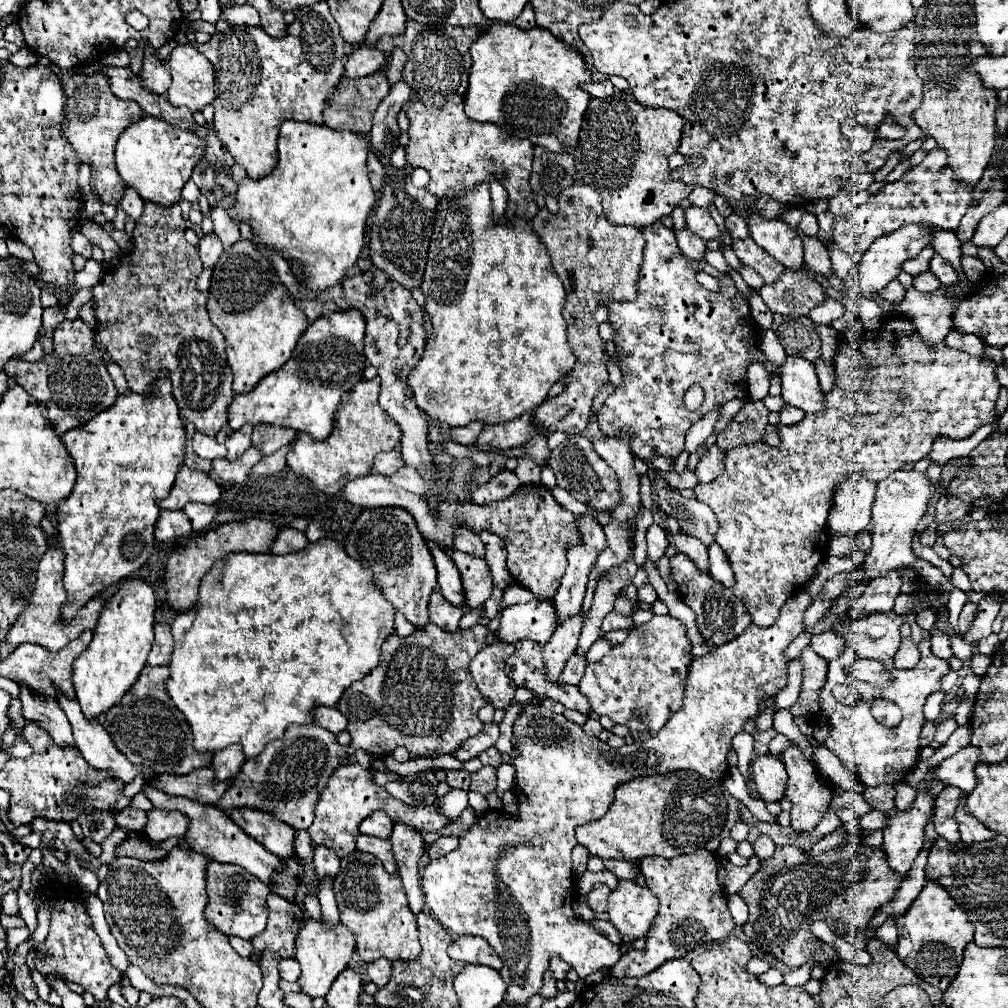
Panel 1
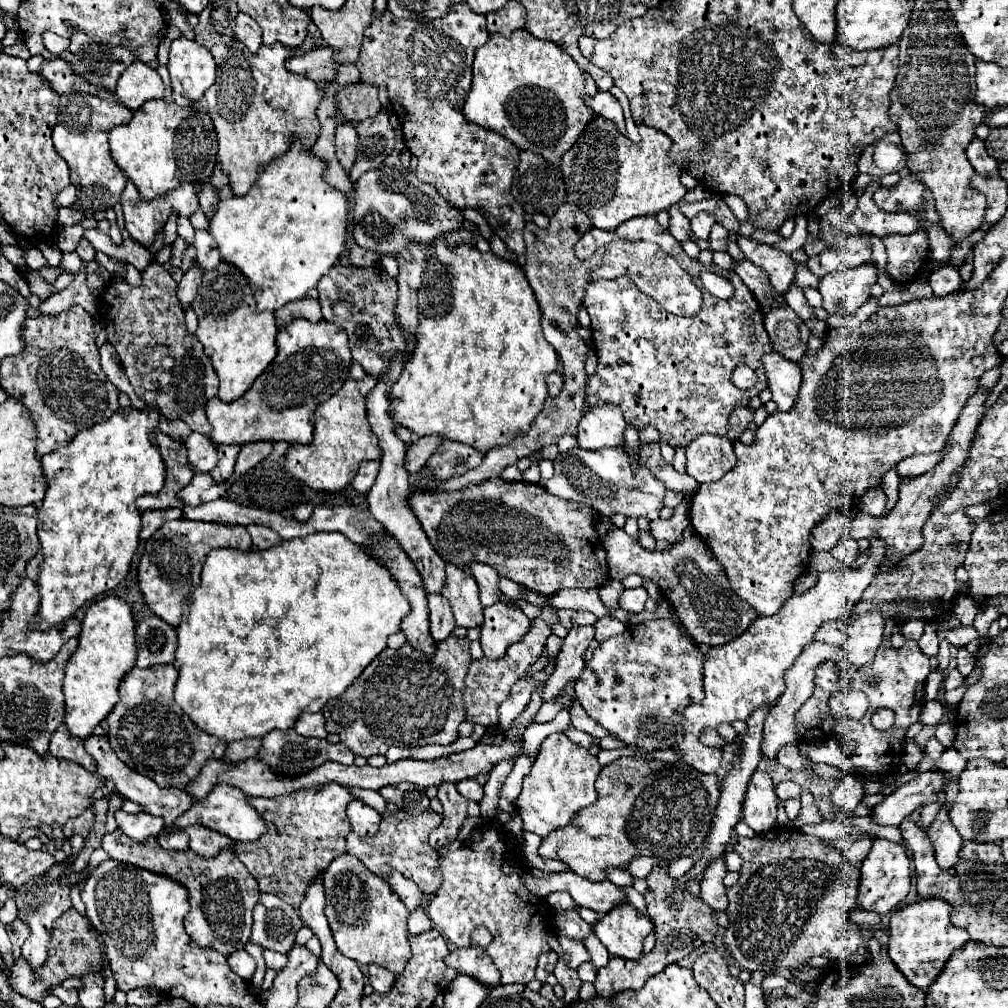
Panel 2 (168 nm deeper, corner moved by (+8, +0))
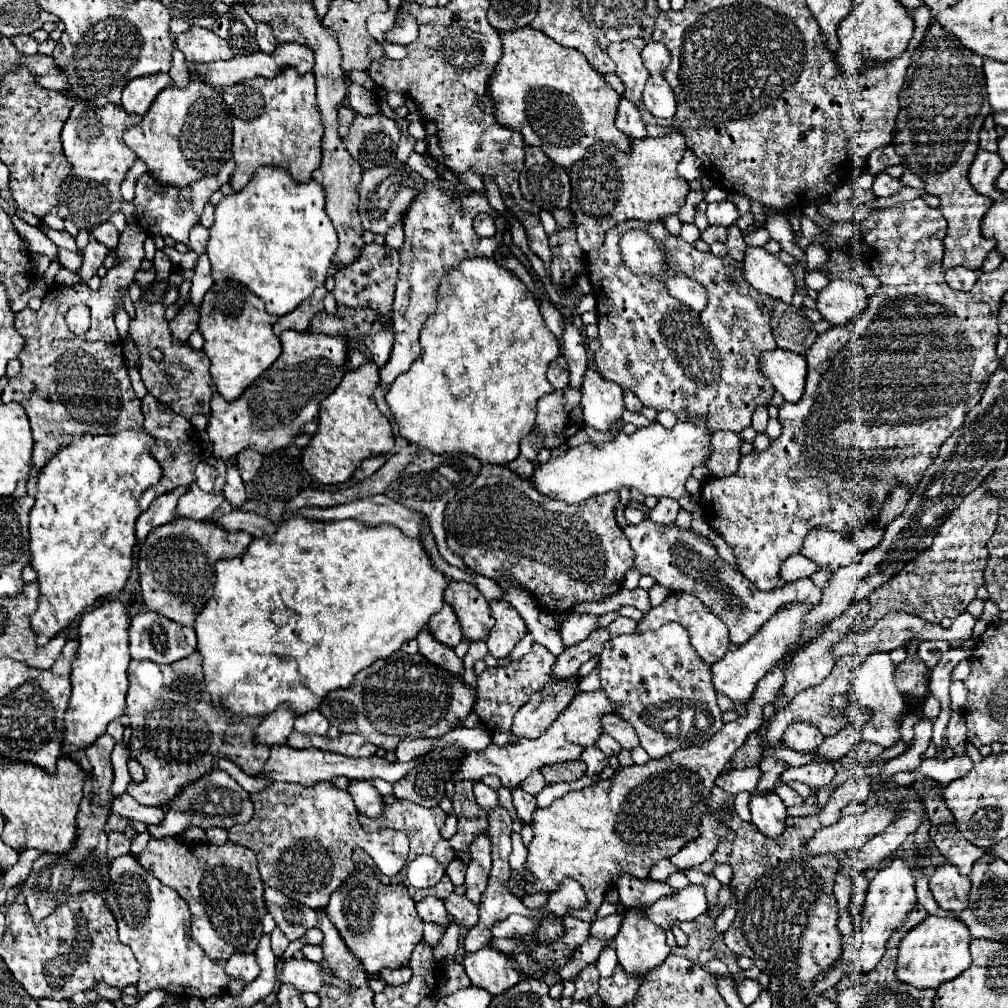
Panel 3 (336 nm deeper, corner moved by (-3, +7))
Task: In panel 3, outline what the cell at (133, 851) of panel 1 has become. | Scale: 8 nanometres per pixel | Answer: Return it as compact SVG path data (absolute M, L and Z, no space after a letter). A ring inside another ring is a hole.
M151 837L149 843L147 843L147 847L137 855L137 859L139 859L139 863L147 871L151 871L153 875L157 875L159 881L163 881L165 885L173 887L187 901L187 905L191 909L191 939L197 941L203 947L203 951L207 951L207 955L211 959L229 959L233 953L253 953L255 951L255 947L259 943L259 937L263 935L261 921L263 921L267 909L265 909L265 903L263 903L263 889L265 889L265 885L261 881L261 875L259 875L259 869L257 869L257 859L255 859L255 853L251 849L247 849L247 847L239 845L239 843L231 843L231 841L227 841L225 845L219 847L219 845L213 845L213 843L179 843L175 837L161 837L161 839Z

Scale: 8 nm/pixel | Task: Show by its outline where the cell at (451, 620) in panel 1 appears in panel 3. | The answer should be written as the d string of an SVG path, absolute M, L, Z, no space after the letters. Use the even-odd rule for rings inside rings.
M443 605L439 613L435 613L431 619L429 619L429 631L445 645L449 647L455 647L459 645L463 633L461 633L461 627L459 627L459 621L455 617L455 611L451 609L451 605Z

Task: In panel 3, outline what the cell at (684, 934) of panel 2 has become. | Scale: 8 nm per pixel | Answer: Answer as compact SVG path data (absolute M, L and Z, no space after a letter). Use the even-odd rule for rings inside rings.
M617 965L611 977L599 979L599 991L597 993L601 995L601 1001L605 1005L621 1007L623 1003L629 1003L635 997L641 981L643 981L643 977L631 975L631 973L623 971L621 965Z

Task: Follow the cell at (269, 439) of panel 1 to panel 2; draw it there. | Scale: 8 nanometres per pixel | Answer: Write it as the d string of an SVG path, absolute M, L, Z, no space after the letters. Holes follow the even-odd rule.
M250 442L250 444L244 444L240 454L238 454L238 460L236 460L236 466L234 466L234 476L240 476L244 472L248 472L250 468L254 468L258 462L262 462L272 450L272 444L270 442Z

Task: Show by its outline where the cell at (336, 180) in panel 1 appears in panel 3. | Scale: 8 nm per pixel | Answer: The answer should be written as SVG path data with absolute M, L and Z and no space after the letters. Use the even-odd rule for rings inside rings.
M259 167L245 189L217 203L207 253L199 255L191 279L191 301L199 307L215 277L215 281L241 281L265 301L267 311L273 315L293 311L325 283L339 247L325 203L327 189L319 181L297 183L283 167Z

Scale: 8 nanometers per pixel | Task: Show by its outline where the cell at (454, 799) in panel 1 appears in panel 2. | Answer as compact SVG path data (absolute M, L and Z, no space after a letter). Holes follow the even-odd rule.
M398 810L394 814L382 816L380 830L376 836L360 836L350 832L346 838L346 852L354 854L372 874L384 880L388 880L392 870L398 870L400 874L416 882L416 886L420 886L424 894L430 896L430 894L436 894L436 890L440 888L440 870L436 870L438 854L428 844L428 836L436 826L440 826L440 822L442 822L442 816L438 816L432 810L426 810L414 818L408 816L408 820L406 820L406 812Z

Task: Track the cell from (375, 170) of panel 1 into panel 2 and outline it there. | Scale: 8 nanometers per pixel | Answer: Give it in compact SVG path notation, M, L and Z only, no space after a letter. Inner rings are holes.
M340 124L336 128L336 156L346 172L352 168L356 160L356 144L358 144L356 128L348 124Z

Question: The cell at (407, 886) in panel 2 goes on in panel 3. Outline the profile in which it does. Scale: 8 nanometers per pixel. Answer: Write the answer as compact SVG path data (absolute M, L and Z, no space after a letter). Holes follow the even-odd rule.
M431 895L417 903L417 913L423 921L431 921L431 923L437 923L441 927L445 927L447 921L449 921L443 901L437 899L437 897L431 897Z

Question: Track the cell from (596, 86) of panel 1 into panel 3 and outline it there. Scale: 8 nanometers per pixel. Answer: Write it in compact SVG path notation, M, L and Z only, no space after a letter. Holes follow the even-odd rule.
M621 97L621 101L619 101L615 125L617 125L625 135L629 135L631 139L643 139L643 137L647 137L647 133L645 133L645 123L641 121L641 113L637 111L637 107L635 107L627 97Z

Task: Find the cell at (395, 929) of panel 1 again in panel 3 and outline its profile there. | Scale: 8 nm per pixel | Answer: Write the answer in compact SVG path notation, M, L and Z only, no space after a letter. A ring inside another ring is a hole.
M369 865L357 867L345 879L339 893L335 891L335 895L331 895L325 911L339 929L347 947L371 975L383 969L401 969L409 965L413 947L423 939L423 921L415 911L415 901L407 887L383 885Z

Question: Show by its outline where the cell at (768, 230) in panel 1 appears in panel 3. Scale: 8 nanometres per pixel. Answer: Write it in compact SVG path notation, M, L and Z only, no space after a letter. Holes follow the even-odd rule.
M747 247L747 259L743 263L745 279L761 293L773 299L791 303L795 293L795 275L781 263L781 259L763 247Z

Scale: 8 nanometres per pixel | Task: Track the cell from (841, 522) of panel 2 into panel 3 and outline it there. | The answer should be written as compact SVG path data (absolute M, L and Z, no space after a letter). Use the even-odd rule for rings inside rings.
M815 527L803 541L801 555L819 563L819 567L831 567L833 571L847 565L859 563L861 553L851 535L831 531L827 527Z

